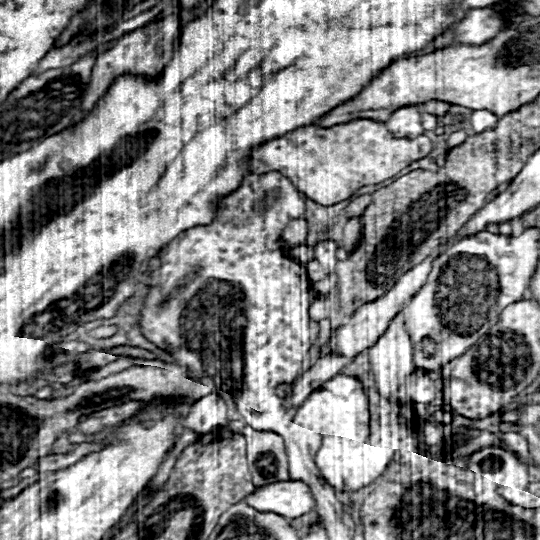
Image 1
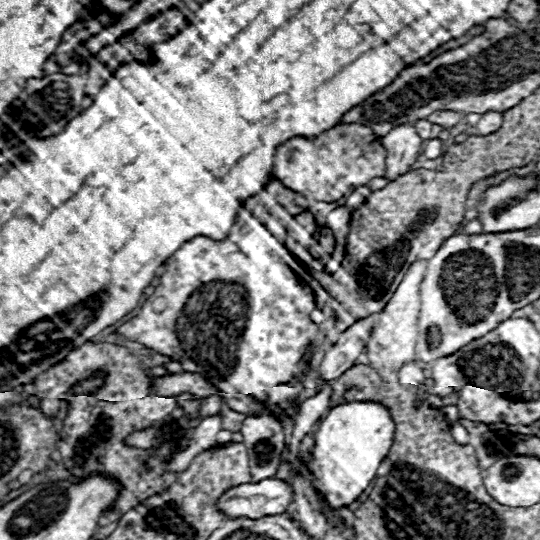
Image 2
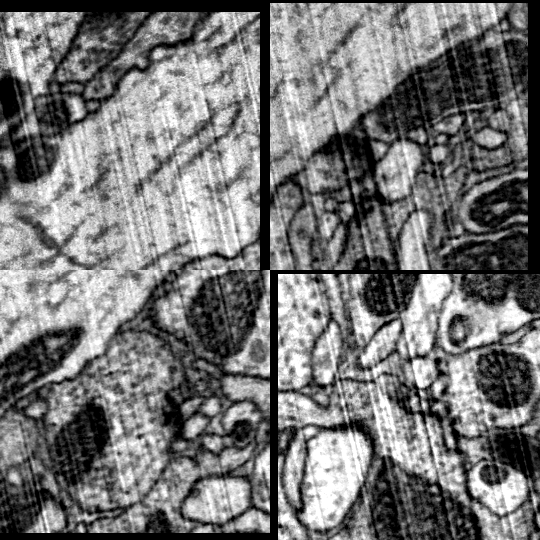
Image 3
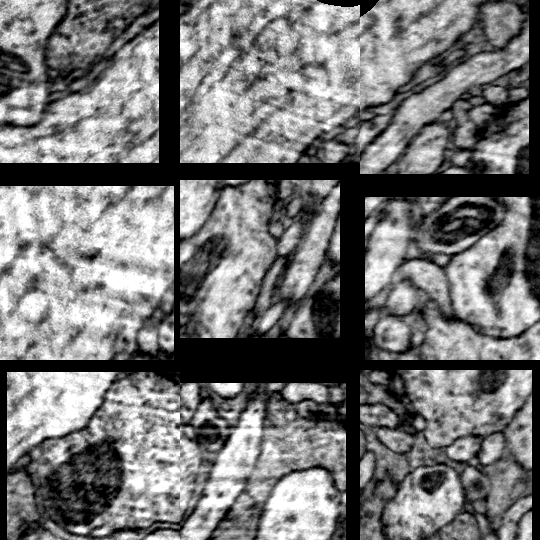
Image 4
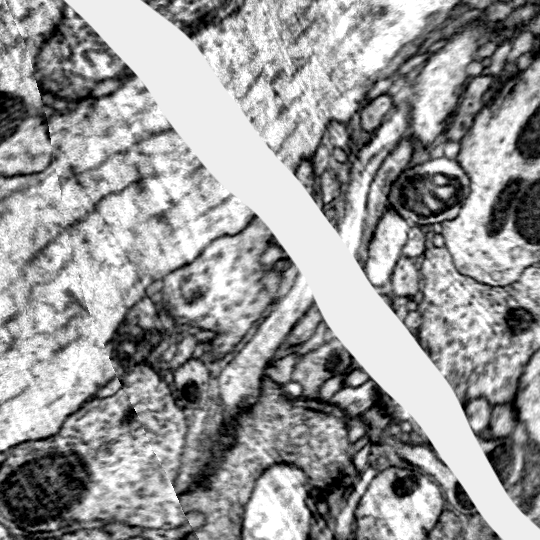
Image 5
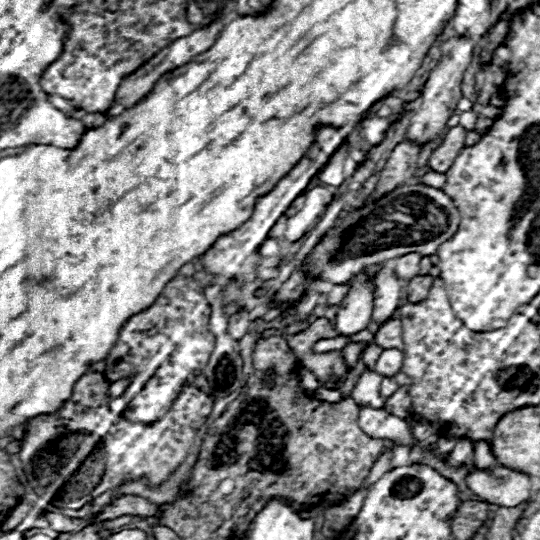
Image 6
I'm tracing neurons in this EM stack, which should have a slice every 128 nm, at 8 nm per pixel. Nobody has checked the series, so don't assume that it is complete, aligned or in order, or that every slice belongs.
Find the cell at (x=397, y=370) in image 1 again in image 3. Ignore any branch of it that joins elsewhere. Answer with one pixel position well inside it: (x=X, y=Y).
(x=421, y=319)

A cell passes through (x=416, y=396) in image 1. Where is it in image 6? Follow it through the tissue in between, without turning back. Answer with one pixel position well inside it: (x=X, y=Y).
(x=386, y=301)

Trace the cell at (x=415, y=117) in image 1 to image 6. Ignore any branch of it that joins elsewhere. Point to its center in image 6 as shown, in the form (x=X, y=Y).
(x=355, y=313)

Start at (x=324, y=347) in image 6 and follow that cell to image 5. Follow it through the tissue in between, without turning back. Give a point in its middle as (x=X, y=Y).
(x=280, y=373)

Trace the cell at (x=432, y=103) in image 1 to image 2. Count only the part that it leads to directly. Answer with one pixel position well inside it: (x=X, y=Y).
(x=447, y=119)

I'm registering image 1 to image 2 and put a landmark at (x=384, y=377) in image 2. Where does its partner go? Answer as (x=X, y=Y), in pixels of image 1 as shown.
(x=383, y=374)

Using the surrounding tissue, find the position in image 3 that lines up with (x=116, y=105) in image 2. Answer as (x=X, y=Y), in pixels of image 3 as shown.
(x=120, y=118)

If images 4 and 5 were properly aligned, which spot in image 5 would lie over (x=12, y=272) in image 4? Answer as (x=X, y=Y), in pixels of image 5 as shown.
(x=20, y=302)

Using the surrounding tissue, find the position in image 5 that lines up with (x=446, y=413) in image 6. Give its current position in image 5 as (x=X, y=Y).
(x=463, y=366)

